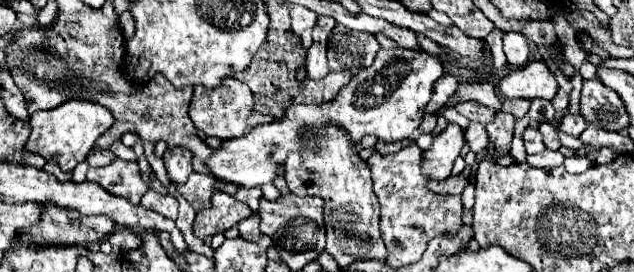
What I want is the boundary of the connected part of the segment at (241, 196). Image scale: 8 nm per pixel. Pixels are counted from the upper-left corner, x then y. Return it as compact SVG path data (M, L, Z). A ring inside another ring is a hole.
M241 187L237 193L235 193L235 199L237 201L243 201L251 207L251 211L257 211L259 207L259 201L263 197L263 191L259 187L253 187L253 189L247 189L247 187Z

